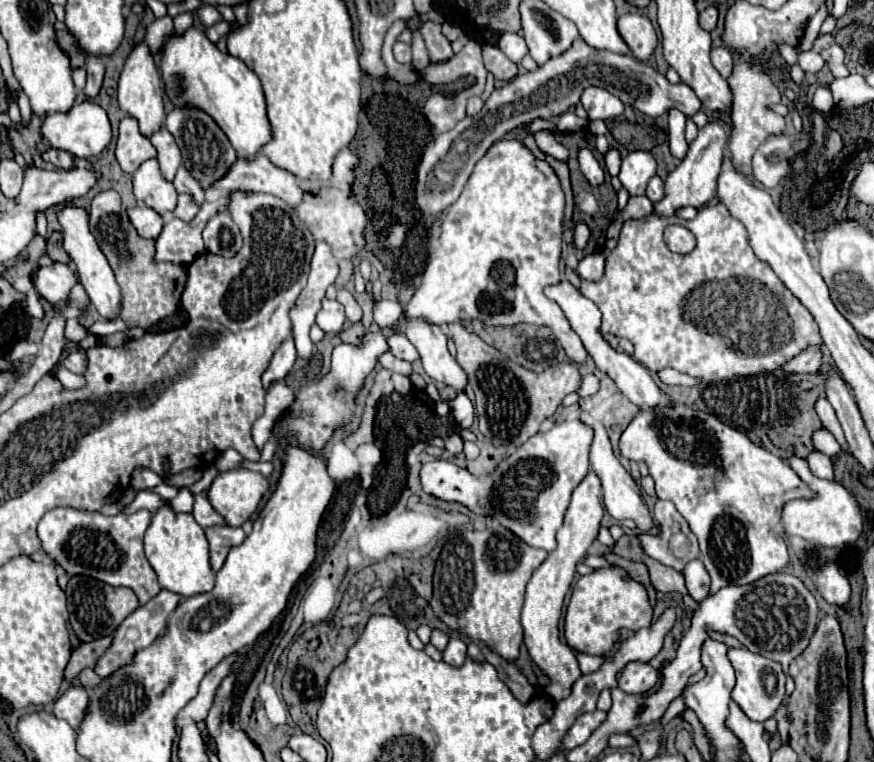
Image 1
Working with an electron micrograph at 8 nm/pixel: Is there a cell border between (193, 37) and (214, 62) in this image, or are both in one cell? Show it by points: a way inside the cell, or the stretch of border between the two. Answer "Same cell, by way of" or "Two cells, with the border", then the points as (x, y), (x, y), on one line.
Same cell, by way of (198, 62)

